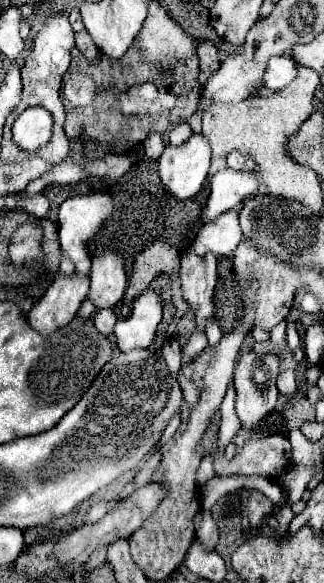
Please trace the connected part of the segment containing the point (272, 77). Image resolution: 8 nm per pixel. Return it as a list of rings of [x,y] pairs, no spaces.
[[[280,55],[280,57],[272,57],[264,75],[264,85],[268,89],[284,89],[294,77],[296,77],[296,67],[298,63],[290,57],[290,55]]]

